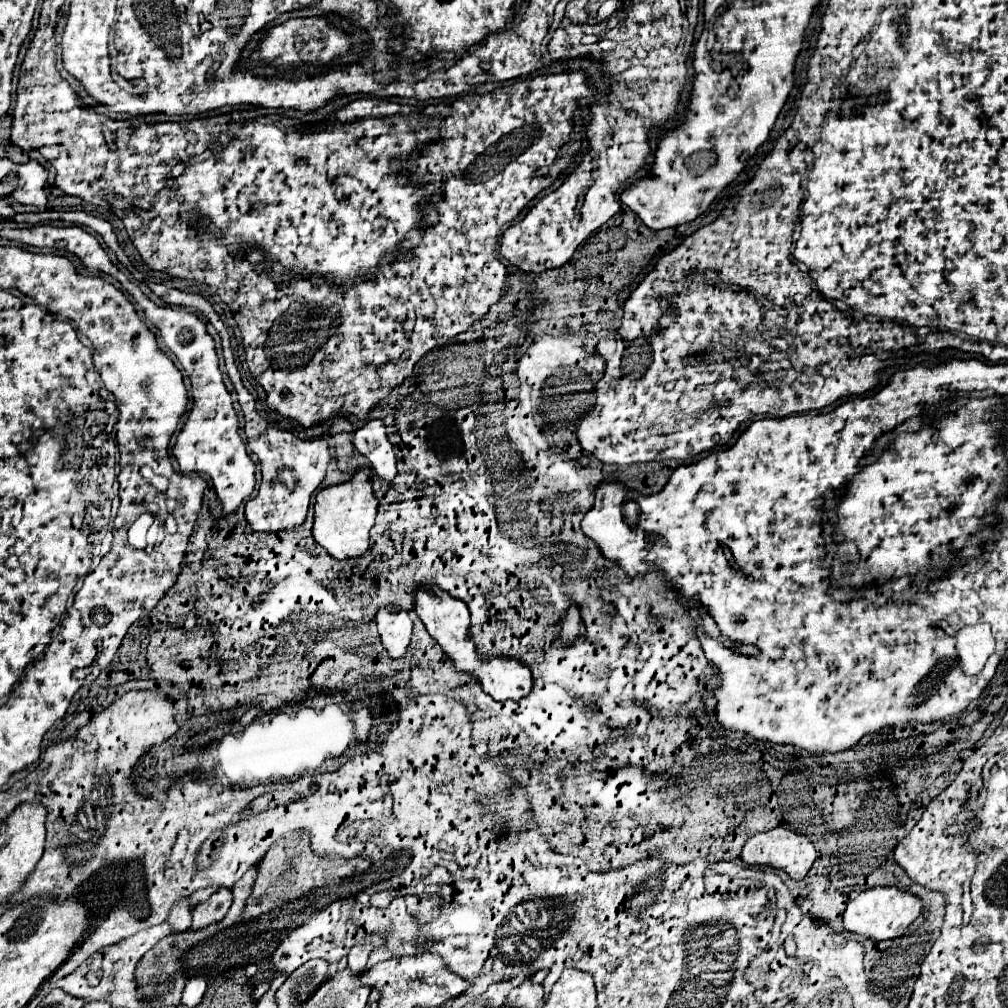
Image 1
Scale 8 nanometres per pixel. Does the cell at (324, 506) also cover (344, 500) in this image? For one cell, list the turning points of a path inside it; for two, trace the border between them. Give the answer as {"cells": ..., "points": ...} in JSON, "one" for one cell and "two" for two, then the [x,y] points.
{"cells":"one","points":[[330,507]]}

